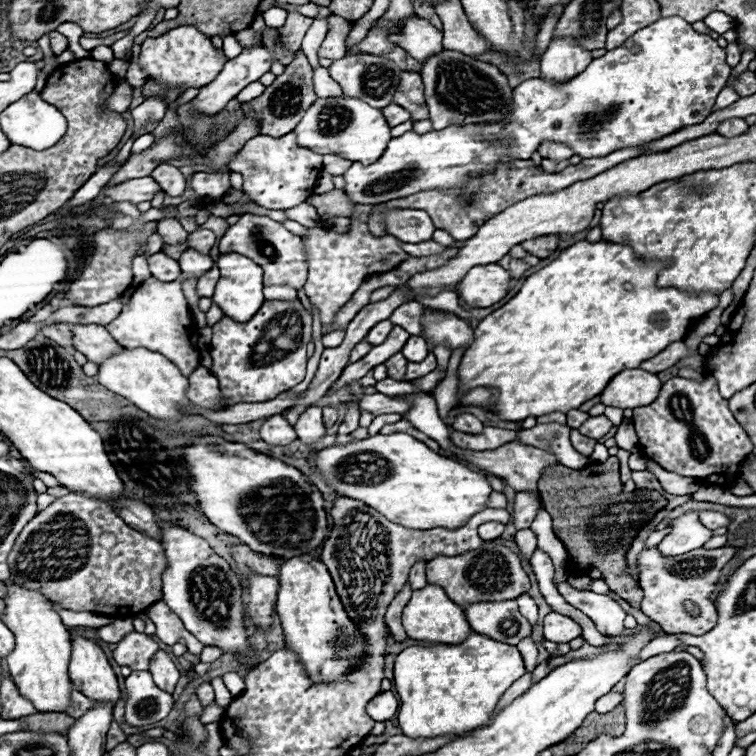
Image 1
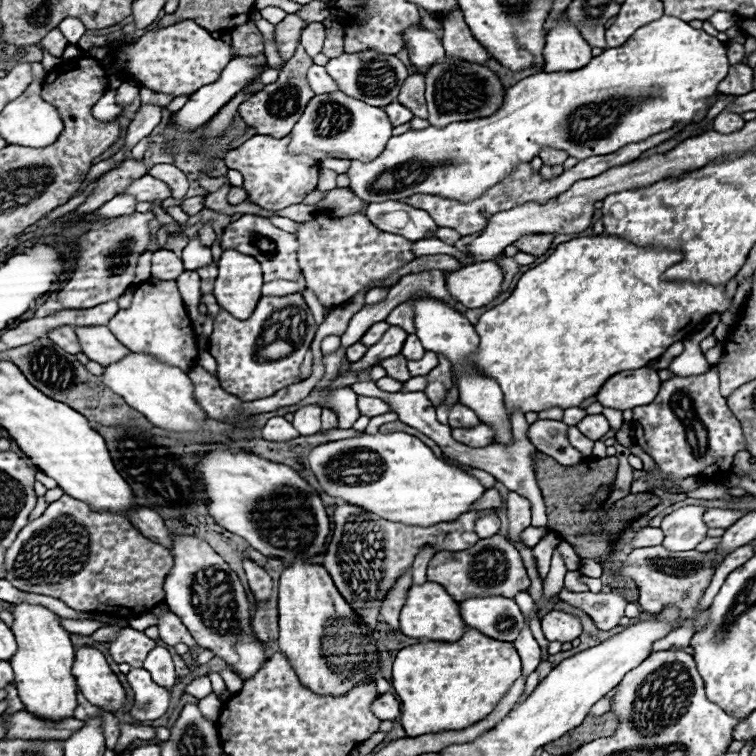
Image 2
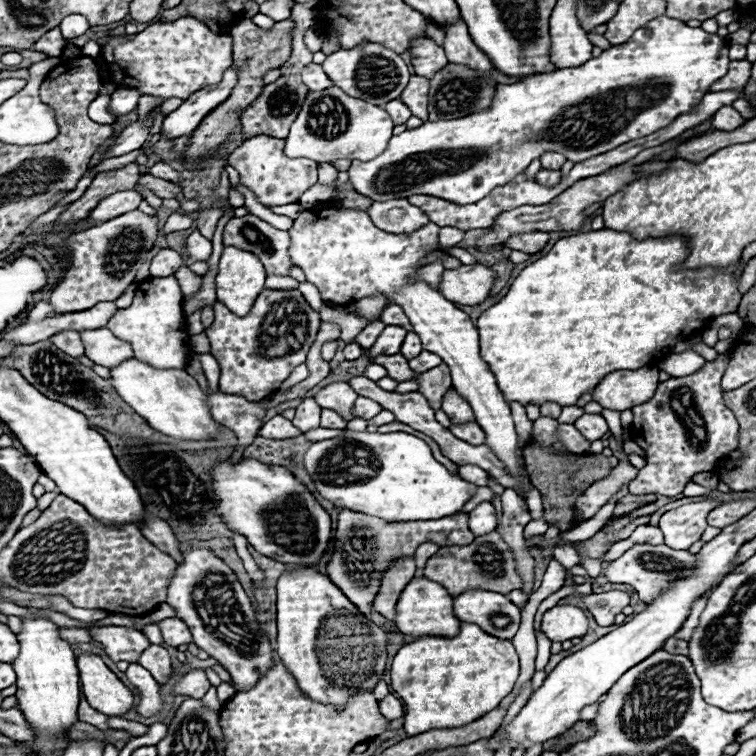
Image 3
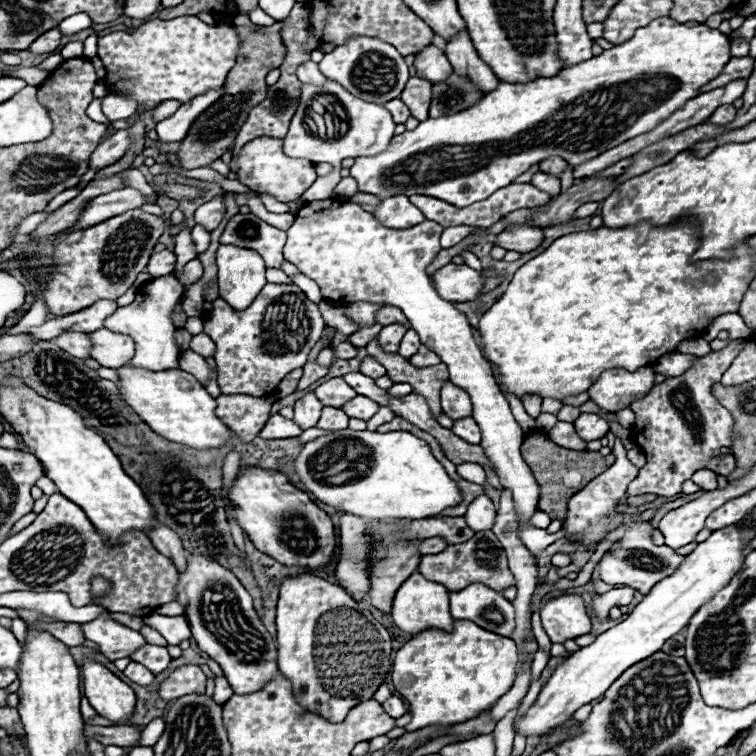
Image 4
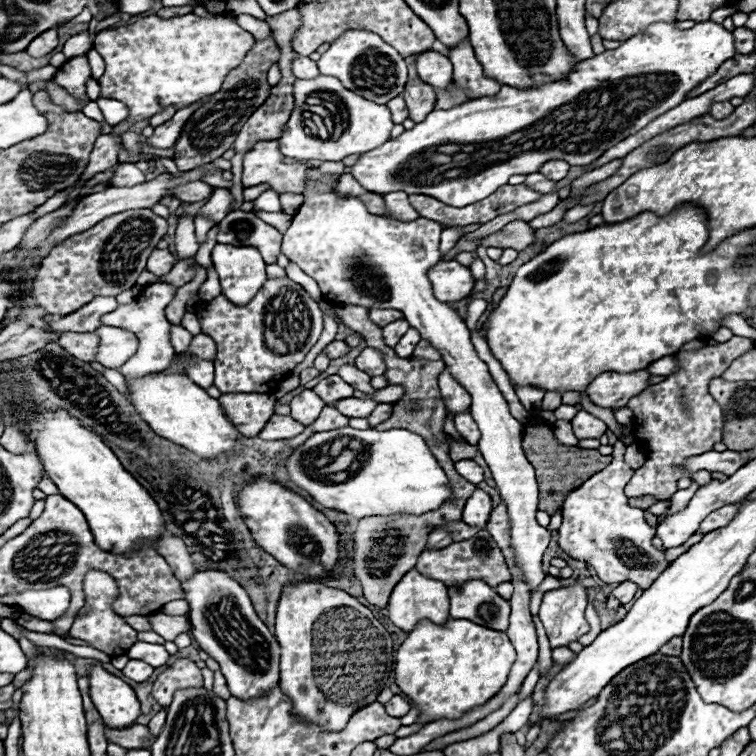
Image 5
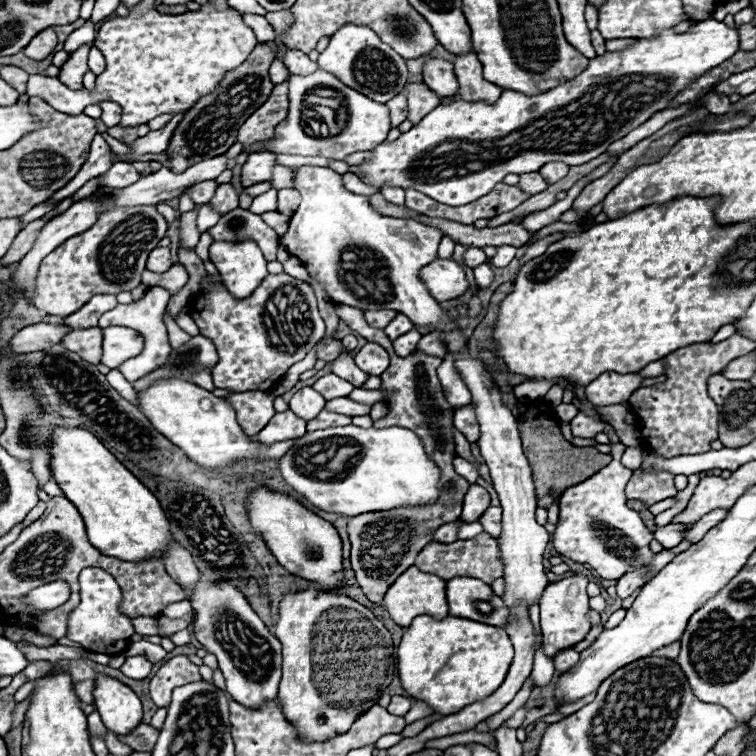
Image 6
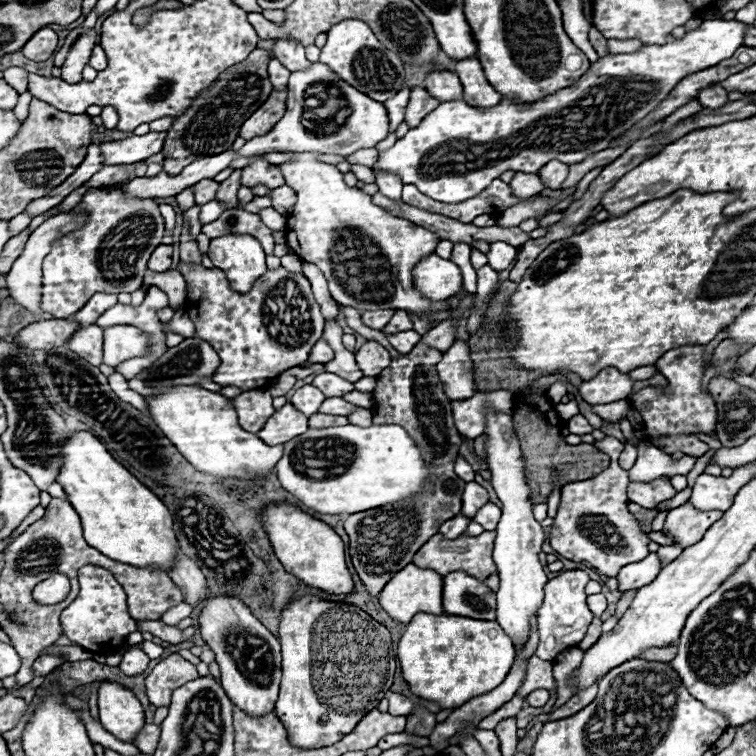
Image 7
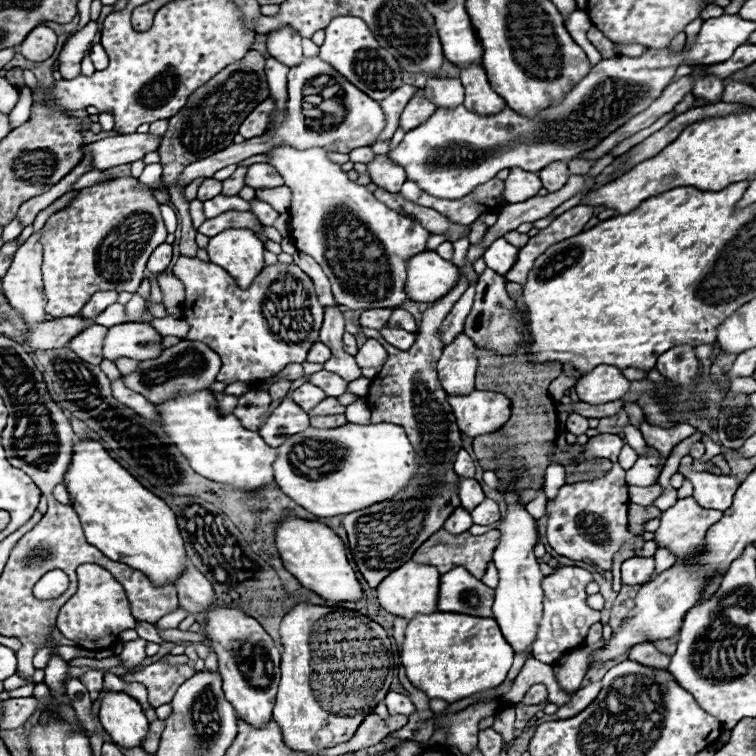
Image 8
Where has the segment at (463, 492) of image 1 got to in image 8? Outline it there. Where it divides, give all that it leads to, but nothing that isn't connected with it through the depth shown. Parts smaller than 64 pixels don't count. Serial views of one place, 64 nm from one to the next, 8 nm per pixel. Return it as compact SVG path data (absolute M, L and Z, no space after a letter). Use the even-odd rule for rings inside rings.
M380 422L380 424L344 424L338 428L312 428L308 426L304 432L298 432L294 436L290 436L284 444L278 446L278 456L272 464L274 468L274 478L276 484L280 486L280 490L290 496L296 504L304 506L308 512L320 516L320 518L330 518L330 516L340 516L340 514L350 514L362 508L368 508L370 504L382 502L382 500L390 500L398 490L402 490L408 482L410 476L414 476L414 468L416 468L416 460L414 460L414 448L410 446L404 428L398 424L390 424L390 422ZM326 446L338 446L342 450L342 458L340 464L336 466L334 472L322 474L318 480L310 480L304 470L306 468L306 460L308 458L320 458L326 450Z

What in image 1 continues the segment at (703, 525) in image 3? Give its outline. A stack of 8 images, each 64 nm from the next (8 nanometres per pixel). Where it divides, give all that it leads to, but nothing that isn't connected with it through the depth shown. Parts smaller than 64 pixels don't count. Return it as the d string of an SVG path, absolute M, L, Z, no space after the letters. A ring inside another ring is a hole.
M696 510L680 514L678 518L670 520L668 528L670 534L666 534L664 540L658 544L660 552L666 556L678 556L694 548L700 548L712 537L712 531L700 524Z

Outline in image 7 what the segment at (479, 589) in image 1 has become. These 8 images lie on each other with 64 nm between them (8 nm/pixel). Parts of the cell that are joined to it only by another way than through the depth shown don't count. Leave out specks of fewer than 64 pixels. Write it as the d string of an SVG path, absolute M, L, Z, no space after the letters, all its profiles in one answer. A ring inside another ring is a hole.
M484 532L480 536L460 536L460 538L454 538L454 540L448 540L442 534L434 534L416 552L416 556L414 556L412 562L418 564L420 568L434 568L442 576L446 576L448 572L464 570L464 572L470 572L470 576L474 576L478 580L486 580L492 572L496 572L496 566L492 562L494 538L496 538L496 532Z

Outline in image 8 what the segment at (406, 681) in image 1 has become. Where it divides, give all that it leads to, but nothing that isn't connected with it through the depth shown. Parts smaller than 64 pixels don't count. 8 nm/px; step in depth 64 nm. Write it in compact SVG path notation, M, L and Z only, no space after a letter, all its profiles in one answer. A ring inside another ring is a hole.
M456 612L416 614L408 622L402 644L402 664L408 680L428 698L442 698L448 704L502 684L512 658L514 650L504 640L494 618Z

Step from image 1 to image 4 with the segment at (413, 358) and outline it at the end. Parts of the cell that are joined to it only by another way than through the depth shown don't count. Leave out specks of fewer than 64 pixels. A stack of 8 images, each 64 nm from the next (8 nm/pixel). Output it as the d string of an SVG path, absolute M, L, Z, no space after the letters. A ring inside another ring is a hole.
M410 328L410 330L406 332L406 336L402 338L402 342L400 342L398 354L404 356L404 358L410 358L414 352L418 352L418 346L420 346L420 338L418 338L418 334Z

